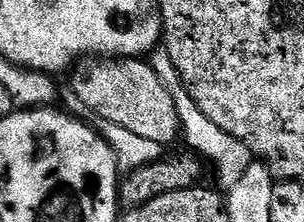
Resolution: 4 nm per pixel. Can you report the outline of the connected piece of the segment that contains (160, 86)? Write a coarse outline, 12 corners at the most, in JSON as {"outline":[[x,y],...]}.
{"outline":[[88,58],[70,86],[105,119],[169,146],[178,110],[144,58]]}

